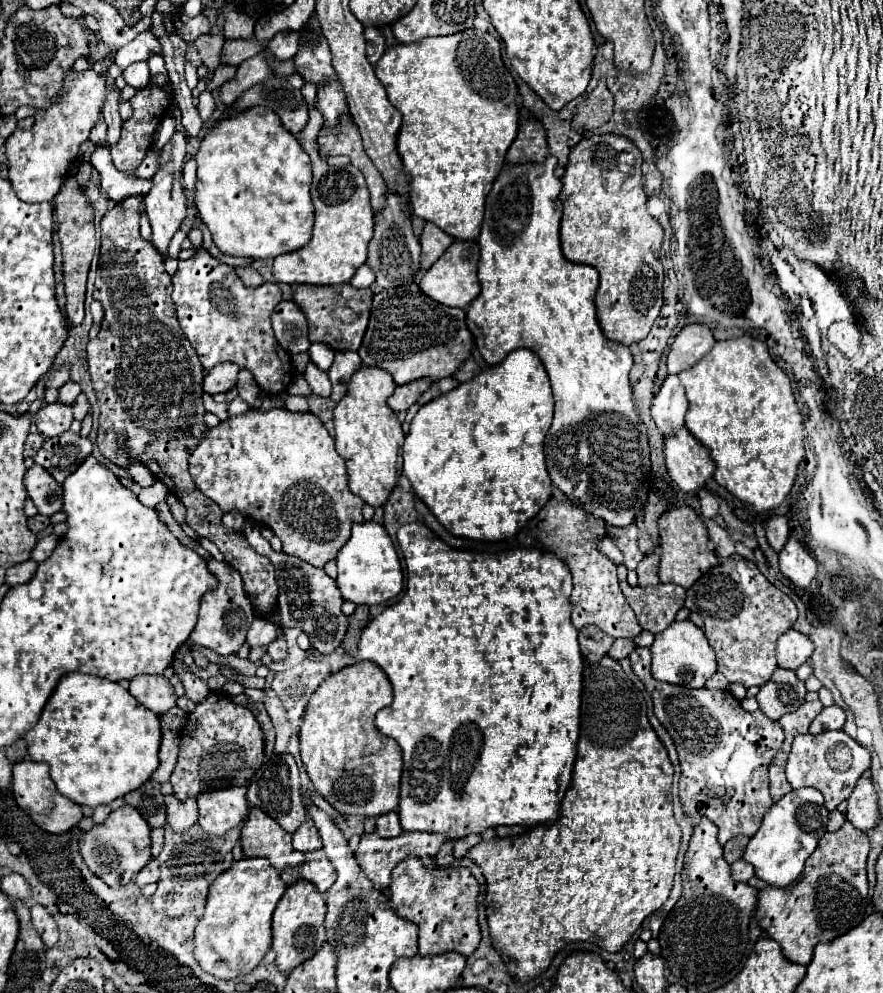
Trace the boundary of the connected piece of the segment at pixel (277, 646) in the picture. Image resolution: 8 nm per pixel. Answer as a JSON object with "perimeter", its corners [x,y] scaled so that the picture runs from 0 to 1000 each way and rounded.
{"perimeter":[[[316,631],[316,635],[318,635],[318,637],[316,637],[316,644],[302,652],[302,658],[309,662],[311,668],[318,666],[318,664],[325,660],[325,650],[323,650],[323,641],[320,641],[320,633]]]}

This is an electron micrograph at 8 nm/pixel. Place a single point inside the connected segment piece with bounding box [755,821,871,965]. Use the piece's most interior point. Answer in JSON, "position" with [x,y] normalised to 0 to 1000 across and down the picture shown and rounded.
{"position":[940,903]}

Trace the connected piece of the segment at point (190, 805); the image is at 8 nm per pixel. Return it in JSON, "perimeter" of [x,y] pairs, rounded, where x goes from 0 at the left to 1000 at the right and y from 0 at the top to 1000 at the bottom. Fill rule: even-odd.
{"perimeter":[[[189,801],[187,811],[189,811],[189,829],[194,831],[196,837],[205,839],[223,827],[223,805],[221,803],[212,803],[205,807],[198,801]]]}

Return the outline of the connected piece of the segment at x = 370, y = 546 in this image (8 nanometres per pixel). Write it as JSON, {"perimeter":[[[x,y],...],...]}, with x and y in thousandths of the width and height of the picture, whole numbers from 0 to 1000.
{"perimeter":[[[425,525],[400,529],[398,543],[382,559],[382,571],[384,571],[382,591],[386,595],[386,601],[402,609],[418,609],[418,611],[434,609],[447,603],[456,593],[456,575],[452,559],[434,529],[427,529]]]}

